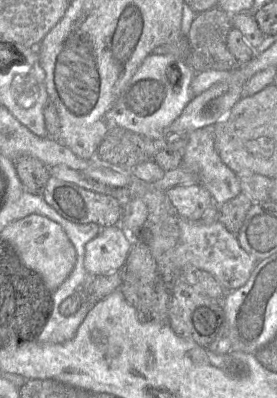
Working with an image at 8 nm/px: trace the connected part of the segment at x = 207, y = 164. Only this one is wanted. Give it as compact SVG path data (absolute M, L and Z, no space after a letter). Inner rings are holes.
M214 125L206 126L187 134L187 144L182 150L182 165L194 171L199 177L199 184L210 192L213 202L222 205L240 193L240 183L239 176L223 163L215 149L214 129Z

